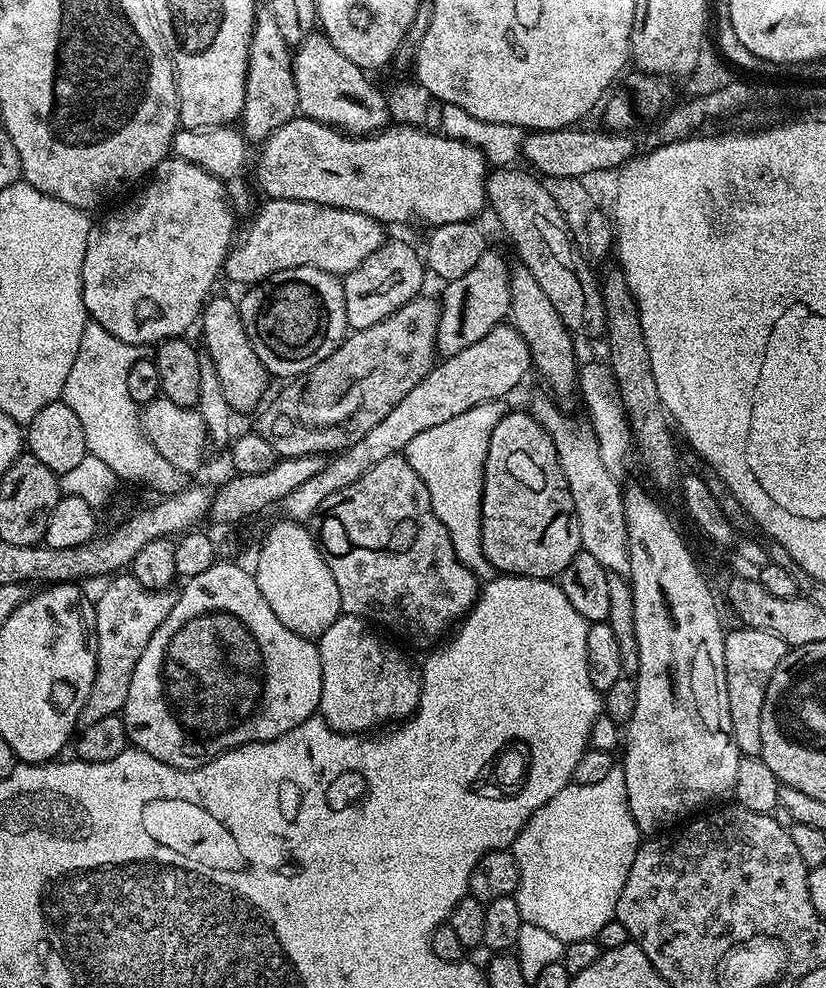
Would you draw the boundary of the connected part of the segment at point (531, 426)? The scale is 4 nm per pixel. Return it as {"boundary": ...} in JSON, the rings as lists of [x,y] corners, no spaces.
{"boundary":[[[505,411],[490,434],[482,496],[482,554],[497,573],[559,578],[579,552],[580,523],[550,434],[531,411]]]}

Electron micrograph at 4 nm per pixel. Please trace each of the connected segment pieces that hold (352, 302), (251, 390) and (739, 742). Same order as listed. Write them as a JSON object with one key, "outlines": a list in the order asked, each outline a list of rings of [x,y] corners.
{"outlines":[[[[389,239],[381,248],[374,250],[362,266],[358,266],[343,277],[344,301],[346,302],[346,318],[349,329],[374,326],[374,322],[382,322],[394,310],[398,310],[406,302],[421,295],[426,277],[426,265],[421,253],[416,252],[408,244],[400,240]]],[[[213,295],[205,303],[198,321],[198,329],[202,334],[209,359],[218,370],[218,378],[221,379],[222,392],[235,413],[248,412],[257,408],[263,401],[263,394],[270,381],[270,374],[250,346],[249,336],[246,334],[246,326],[242,326],[242,314],[239,303],[228,296]]],[[[736,626],[724,638],[724,672],[728,675],[728,701],[732,738],[744,756],[754,756],[762,746],[762,710],[768,683],[774,670],[780,668],[782,658],[789,650],[778,634],[770,634],[761,628]]]]}

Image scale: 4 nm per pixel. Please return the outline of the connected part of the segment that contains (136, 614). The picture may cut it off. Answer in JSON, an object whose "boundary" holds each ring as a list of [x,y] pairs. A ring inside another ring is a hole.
{"boundary":[[[120,574],[111,581],[112,585],[101,594],[95,597],[94,607],[96,610],[96,673],[94,682],[90,686],[90,694],[80,711],[80,724],[91,726],[94,722],[99,722],[101,718],[110,718],[123,713],[126,706],[126,698],[130,698],[130,678],[134,678],[134,666],[138,666],[138,658],[142,658],[146,646],[150,646],[150,638],[166,622],[170,610],[174,610],[177,593],[172,590],[159,592],[153,588],[142,586],[138,578],[130,574]]]}

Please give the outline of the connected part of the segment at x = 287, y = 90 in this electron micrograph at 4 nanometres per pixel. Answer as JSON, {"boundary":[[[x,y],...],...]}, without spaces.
{"boundary":[[[257,7],[248,51],[246,98],[242,113],[242,131],[249,141],[263,142],[270,134],[286,126],[286,122],[297,119],[298,90],[294,86],[293,55],[293,49],[286,42],[286,38],[282,38],[282,30],[271,7]]]}

